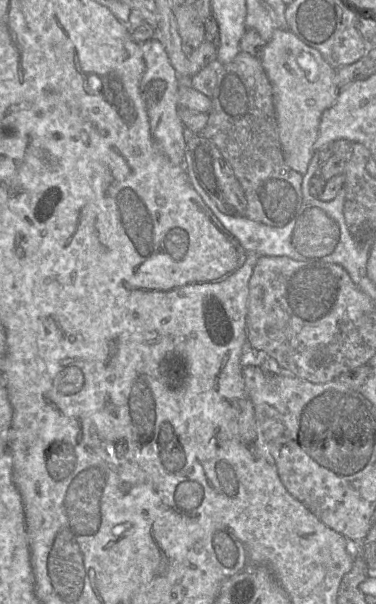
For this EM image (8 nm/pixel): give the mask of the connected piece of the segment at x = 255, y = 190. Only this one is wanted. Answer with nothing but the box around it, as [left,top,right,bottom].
[195,51,303,227]

